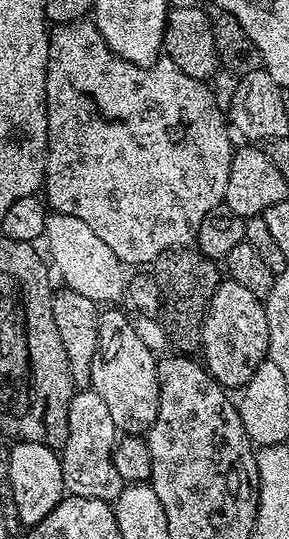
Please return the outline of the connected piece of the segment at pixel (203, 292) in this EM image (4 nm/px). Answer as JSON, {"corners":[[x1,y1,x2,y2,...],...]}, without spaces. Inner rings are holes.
{"corners":[[181,245,171,251,162,252,151,264,150,271,157,286,160,287,160,302,162,304,158,319,163,324,167,342,177,347,177,352,192,357,201,350,200,338,204,313,208,310,208,302,216,286,222,282,222,271,215,262,203,255,198,249,192,251,188,245]]}

